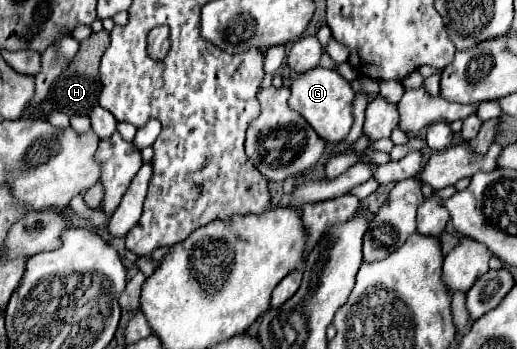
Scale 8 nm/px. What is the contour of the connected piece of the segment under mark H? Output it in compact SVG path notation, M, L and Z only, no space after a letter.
M106 30L92 34L90 38L80 42L78 54L70 62L70 66L60 74L60 78L50 86L48 96L38 106L42 110L42 114L56 110L56 112L64 112L66 116L88 116L92 112L92 108L98 104L98 96L100 96L100 80L98 80L100 58L106 52L108 44L110 44L110 34Z

